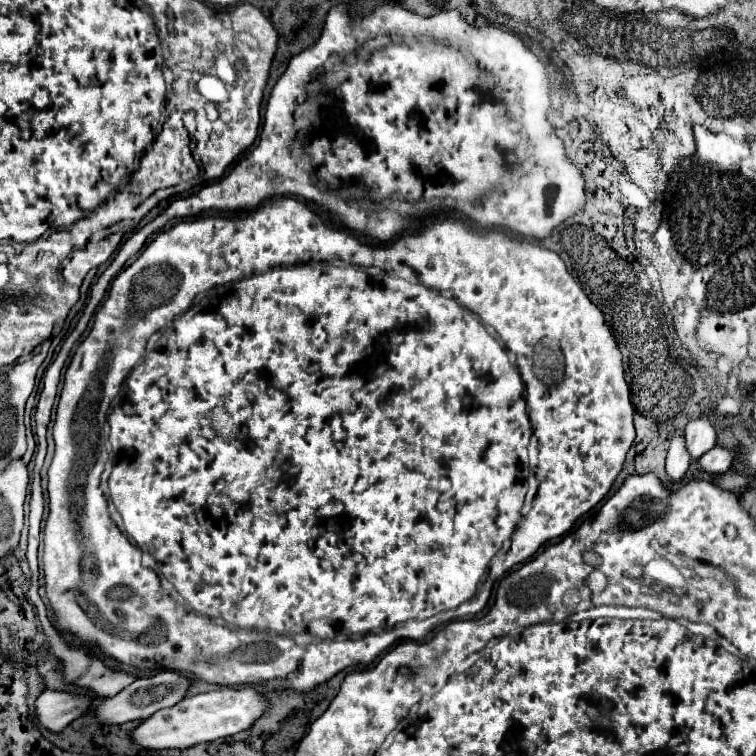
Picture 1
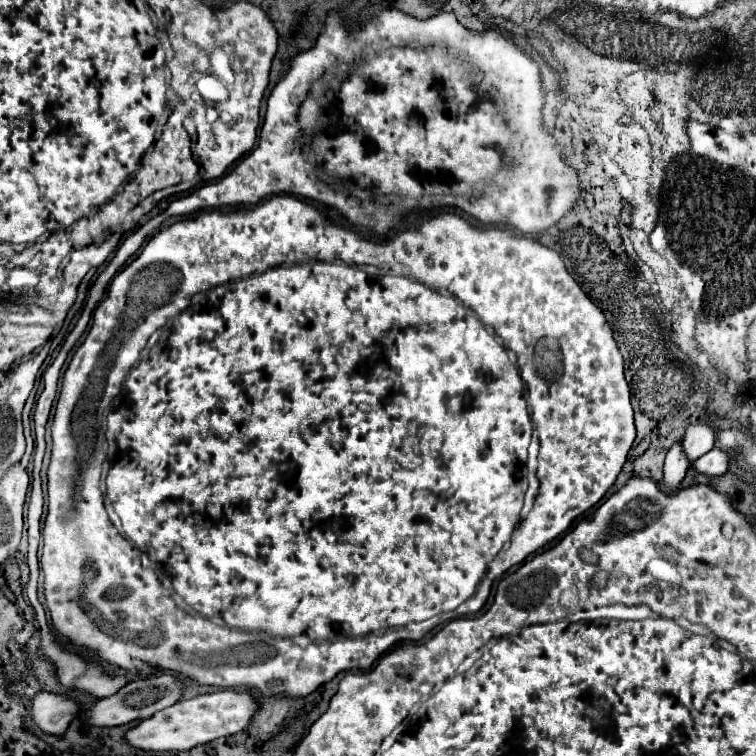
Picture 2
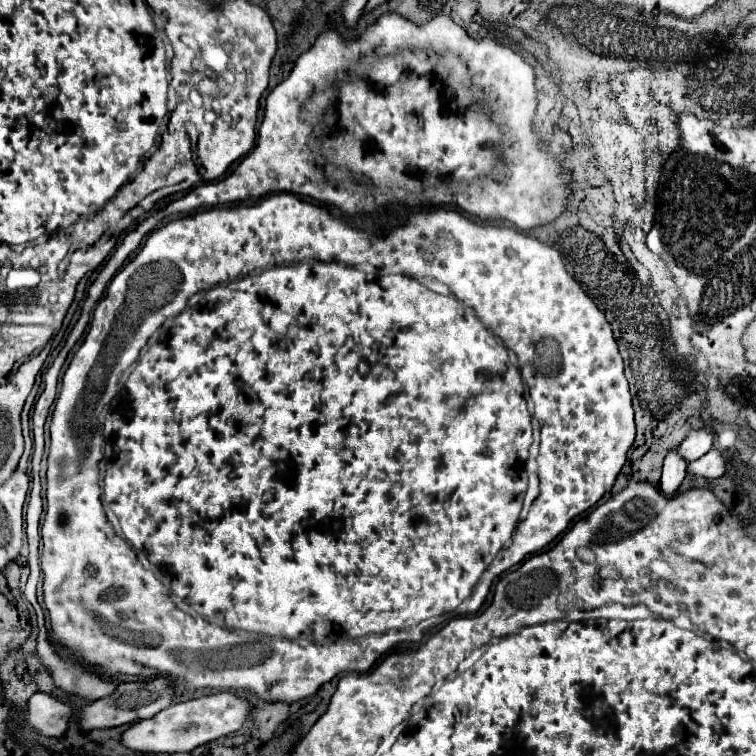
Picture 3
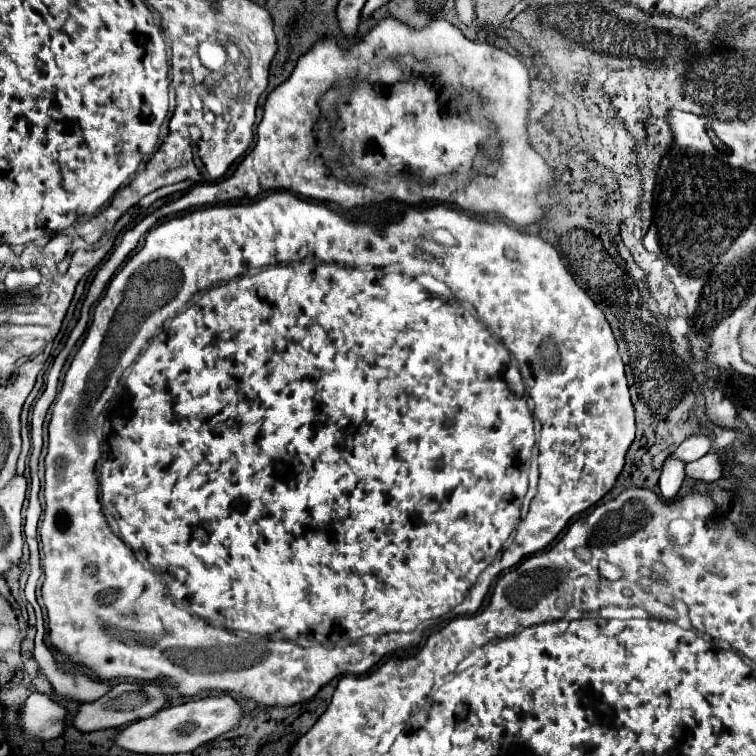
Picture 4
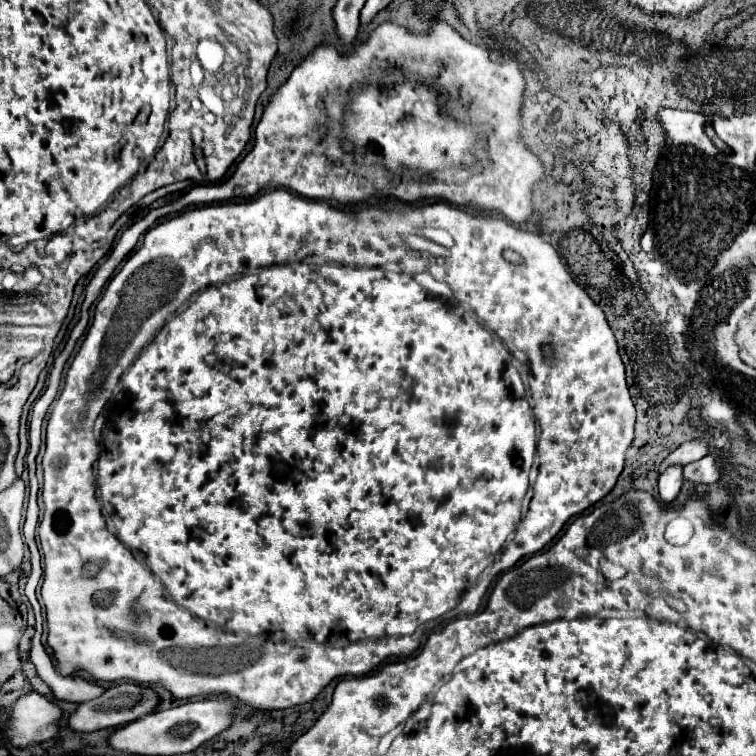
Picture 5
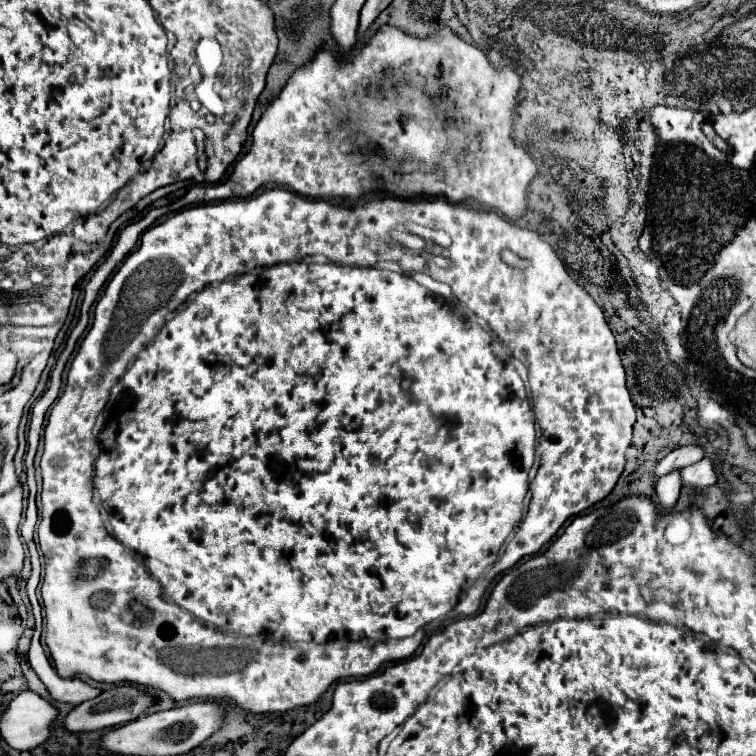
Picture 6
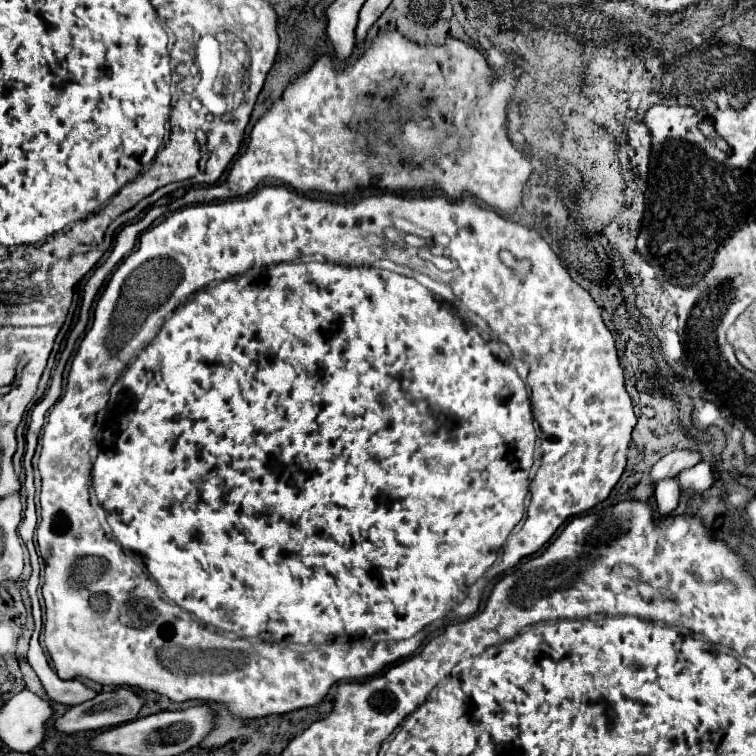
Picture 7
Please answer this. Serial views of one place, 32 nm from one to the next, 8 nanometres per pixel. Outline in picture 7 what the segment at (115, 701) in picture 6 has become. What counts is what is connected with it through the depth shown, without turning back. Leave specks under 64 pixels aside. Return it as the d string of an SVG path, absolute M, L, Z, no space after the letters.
M122 686L112 692L100 692L96 698L72 706L64 716L54 720L54 728L64 734L112 728L134 720L140 708L142 700L138 692Z

